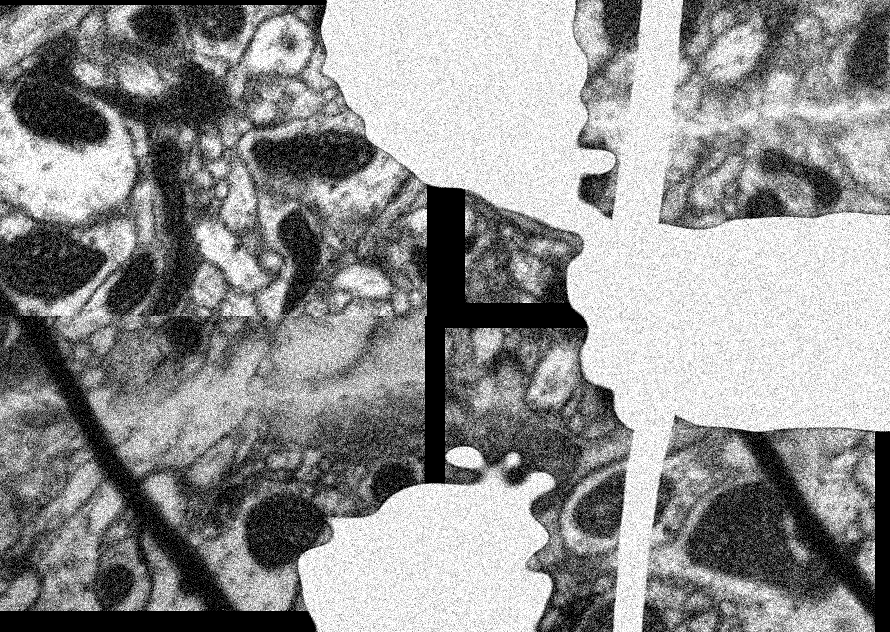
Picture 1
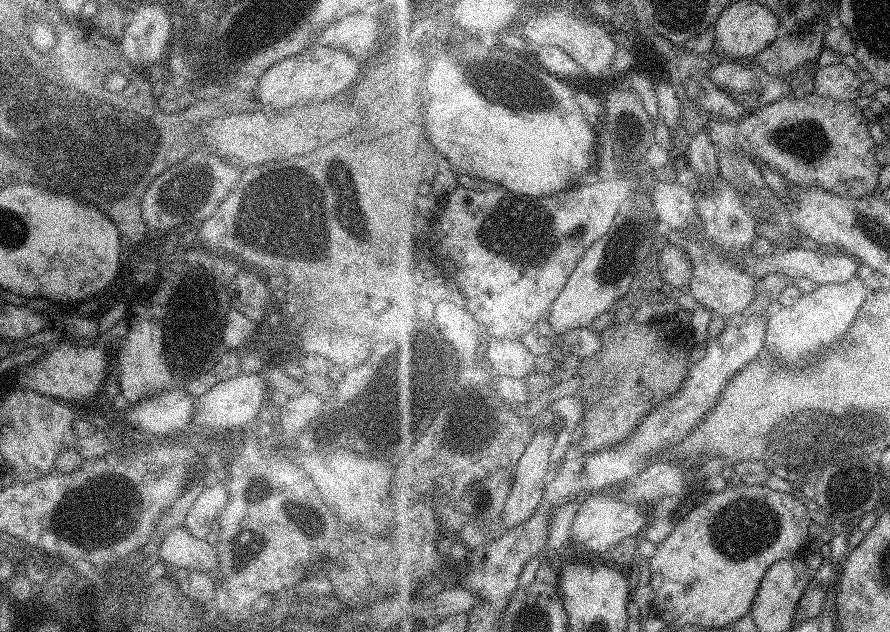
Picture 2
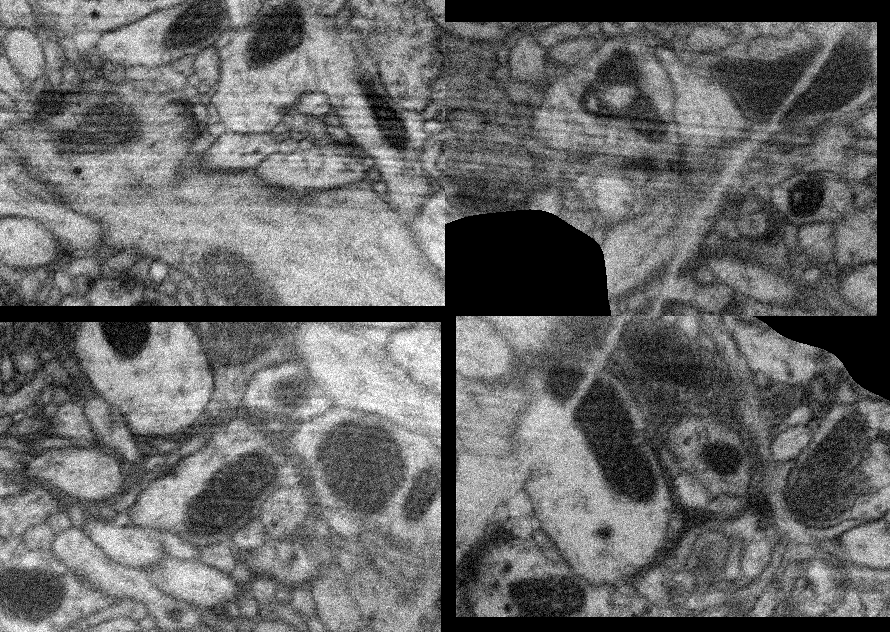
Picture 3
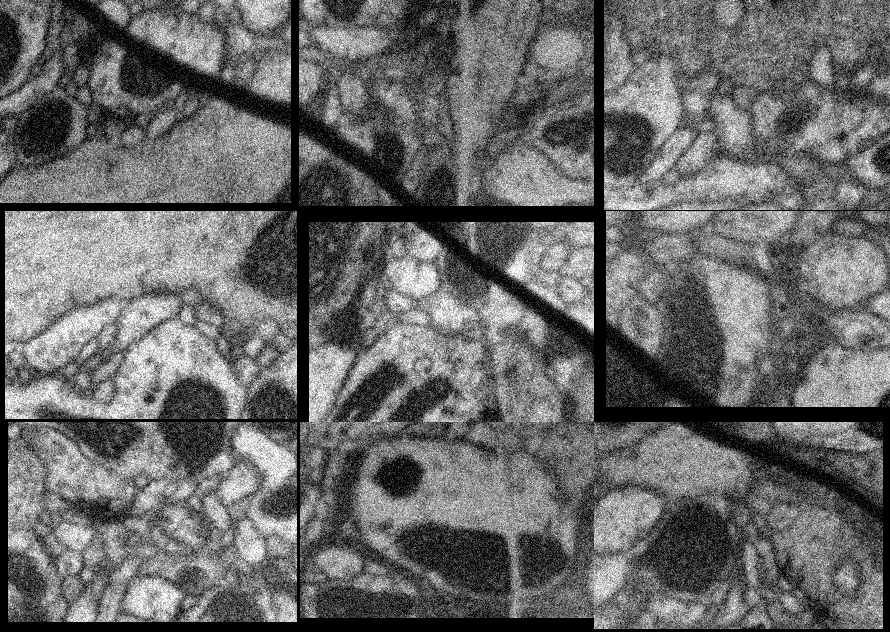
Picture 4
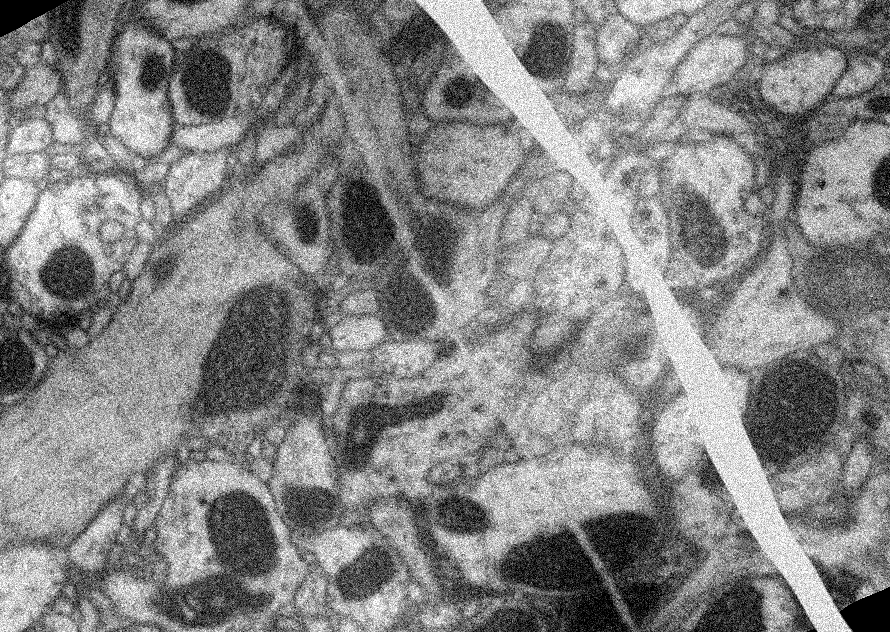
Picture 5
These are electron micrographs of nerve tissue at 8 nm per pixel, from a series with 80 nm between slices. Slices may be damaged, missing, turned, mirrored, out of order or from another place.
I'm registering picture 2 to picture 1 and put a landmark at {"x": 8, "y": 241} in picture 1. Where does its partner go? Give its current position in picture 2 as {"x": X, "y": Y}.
{"x": 492, "y": 213}

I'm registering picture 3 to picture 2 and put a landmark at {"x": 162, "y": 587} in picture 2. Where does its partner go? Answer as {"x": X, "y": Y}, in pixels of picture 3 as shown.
{"x": 489, "y": 90}

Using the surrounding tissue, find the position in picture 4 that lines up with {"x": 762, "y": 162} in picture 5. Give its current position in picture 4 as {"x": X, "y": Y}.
{"x": 786, "y": 333}

